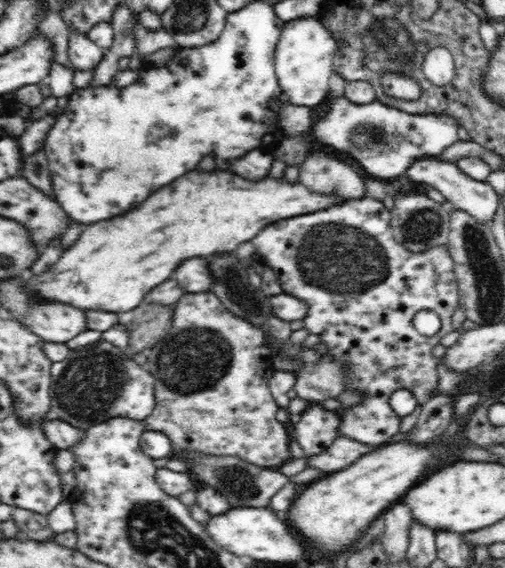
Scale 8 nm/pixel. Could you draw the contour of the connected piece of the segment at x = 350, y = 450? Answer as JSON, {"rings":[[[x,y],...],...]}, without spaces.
{"rings":[[[338,436],[325,452],[304,457],[310,466],[329,474],[351,466],[353,462],[357,462],[357,458],[361,458],[373,450],[377,450],[377,445],[363,444],[346,436]]]}

